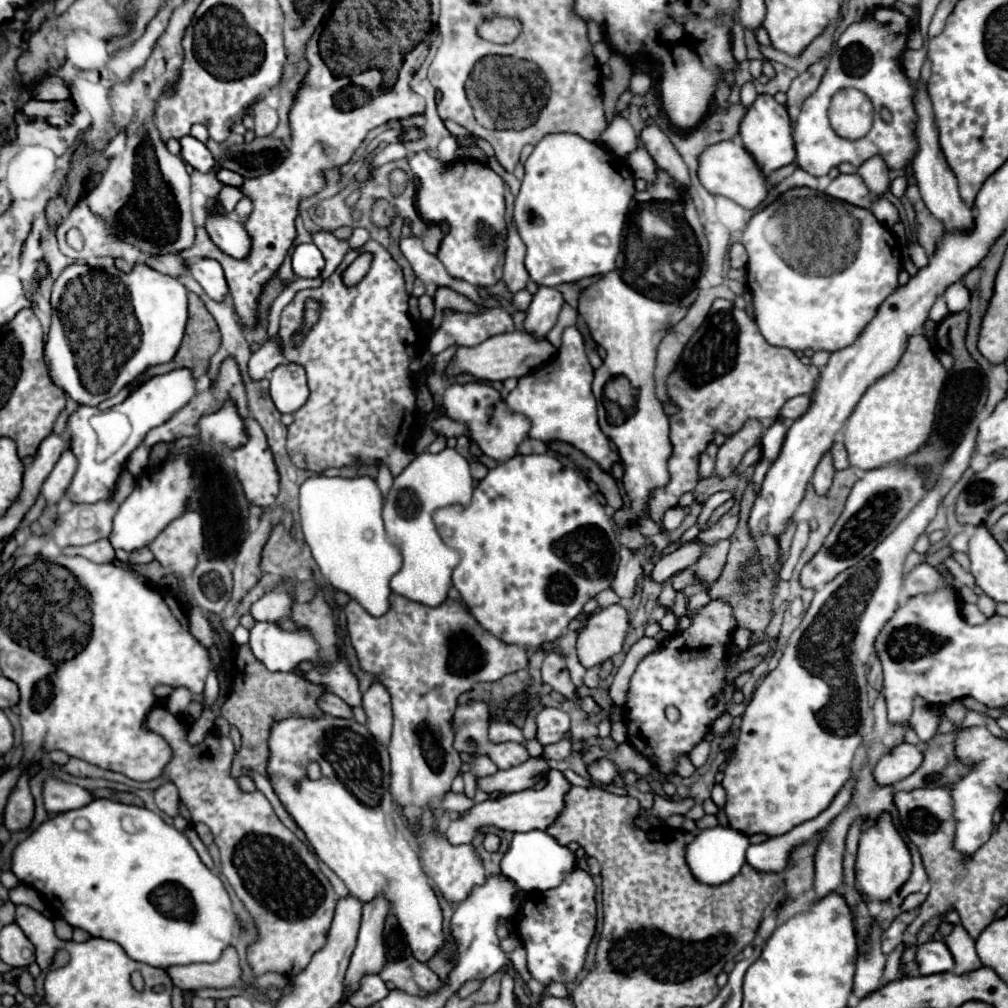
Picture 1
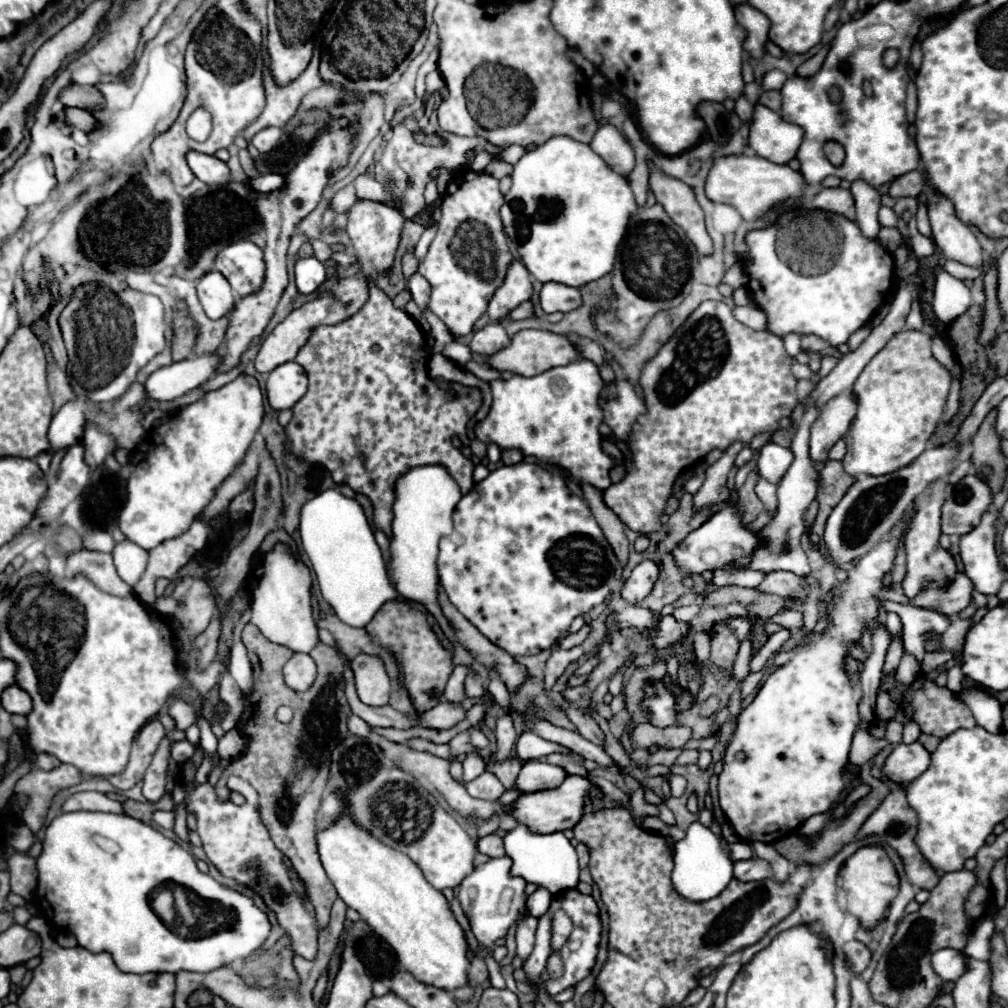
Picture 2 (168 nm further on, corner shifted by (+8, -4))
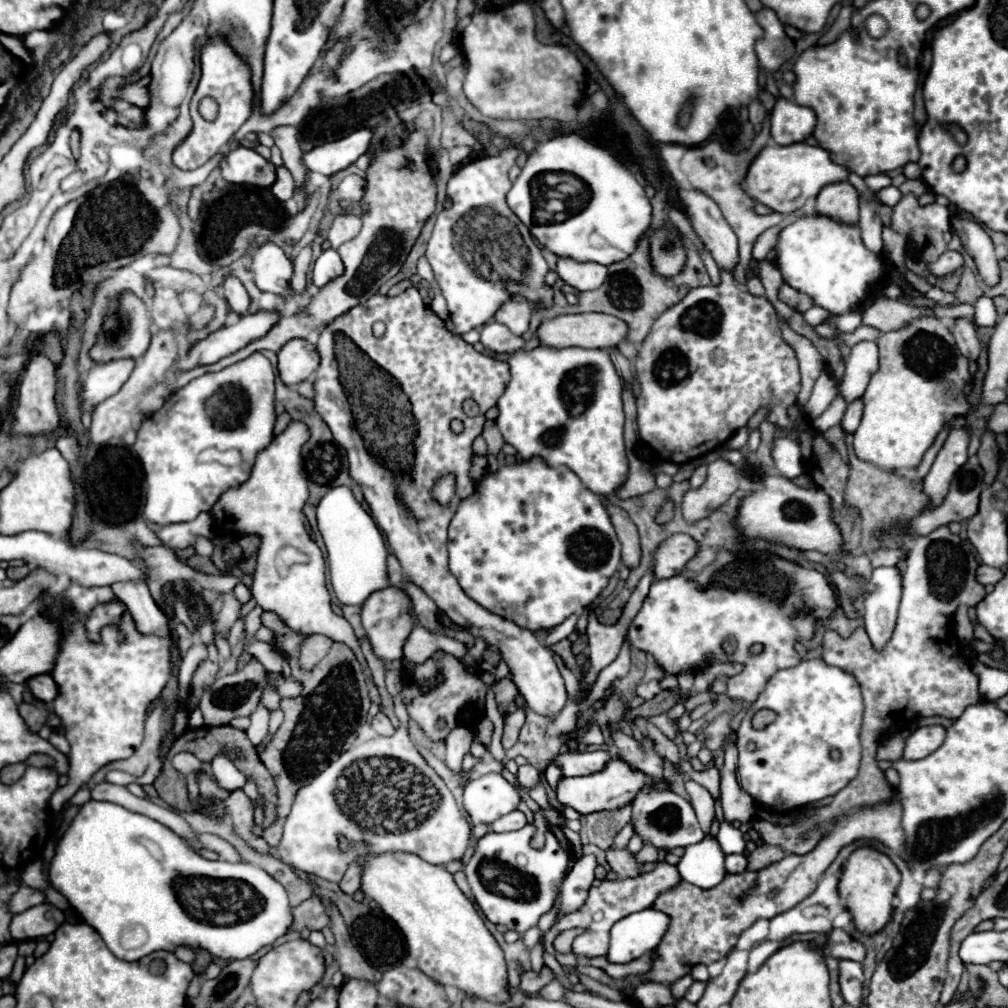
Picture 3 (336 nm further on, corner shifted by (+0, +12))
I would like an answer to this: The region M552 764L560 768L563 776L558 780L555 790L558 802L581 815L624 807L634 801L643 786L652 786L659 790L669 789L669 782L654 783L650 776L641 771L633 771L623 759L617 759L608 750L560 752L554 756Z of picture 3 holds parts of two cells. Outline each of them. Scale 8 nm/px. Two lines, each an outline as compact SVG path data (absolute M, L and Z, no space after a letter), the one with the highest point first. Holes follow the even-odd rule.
M600 749L594 752L577 750L556 754L552 764L556 764L560 768L563 777L578 777L598 772L609 760L615 758L615 755L608 750Z
M623 759L609 760L604 768L592 774L578 777L562 777L556 786L556 798L565 808L572 808L581 815L588 815L602 810L614 810L632 803L643 786L652 786L659 790L669 789L669 782L654 783L644 772L633 771Z

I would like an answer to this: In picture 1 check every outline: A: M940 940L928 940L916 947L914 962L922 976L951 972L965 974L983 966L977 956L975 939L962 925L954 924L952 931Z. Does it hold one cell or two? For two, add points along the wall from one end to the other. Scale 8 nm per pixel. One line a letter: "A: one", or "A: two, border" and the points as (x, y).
A: two, border (943, 940), (951, 953), (953, 970)

